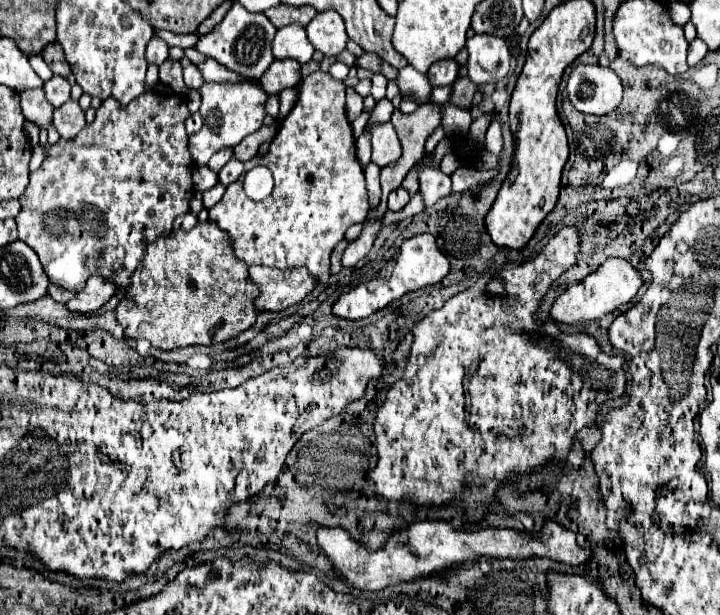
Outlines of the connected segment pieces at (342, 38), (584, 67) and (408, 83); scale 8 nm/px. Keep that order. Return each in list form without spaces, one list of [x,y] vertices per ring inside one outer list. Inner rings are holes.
[[[334,10],[318,12],[306,26],[308,40],[324,56],[338,56],[346,48],[346,28],[340,14]]]
[[[578,64],[568,76],[568,98],[576,110],[604,116],[618,108],[622,100],[622,82],[610,68],[600,64]]]
[[[410,64],[406,68],[402,68],[402,70],[398,70],[396,84],[398,84],[400,94],[402,96],[410,94],[418,106],[432,104],[432,84],[430,84],[428,76],[416,72]]]

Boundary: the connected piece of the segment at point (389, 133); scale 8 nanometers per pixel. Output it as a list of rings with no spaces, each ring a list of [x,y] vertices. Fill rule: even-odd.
[[[390,122],[370,126],[370,144],[372,144],[372,162],[378,164],[380,168],[400,158],[402,146]]]

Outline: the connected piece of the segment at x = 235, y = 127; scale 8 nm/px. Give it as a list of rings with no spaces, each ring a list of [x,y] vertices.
[[[204,82],[200,90],[200,114],[202,114],[202,128],[190,136],[190,154],[196,164],[206,164],[212,154],[216,154],[222,148],[236,146],[246,138],[248,134],[256,132],[262,126],[262,120],[266,116],[264,104],[268,94],[254,82]]]

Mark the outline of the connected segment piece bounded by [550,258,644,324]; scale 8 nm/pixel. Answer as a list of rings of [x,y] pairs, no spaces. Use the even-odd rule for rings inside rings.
[[[608,258],[604,264],[596,268],[596,272],[586,276],[582,282],[570,286],[562,296],[556,298],[550,310],[550,318],[556,322],[564,322],[564,324],[582,324],[586,320],[596,322],[602,316],[628,304],[636,296],[642,284],[644,284],[644,278],[634,264],[630,264],[624,258]]]

